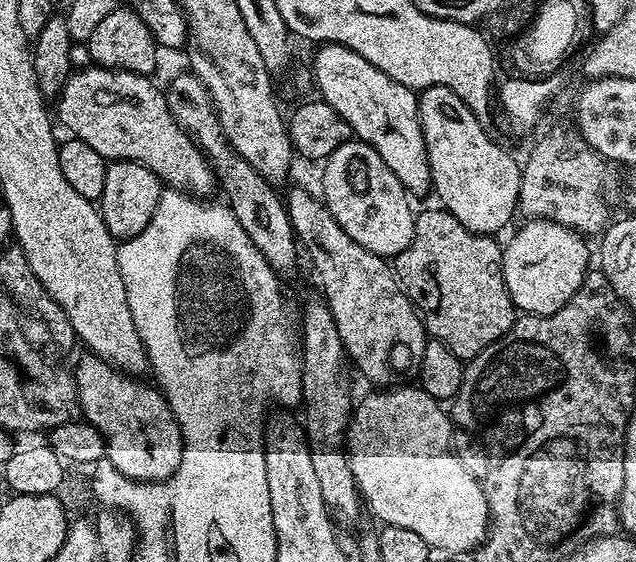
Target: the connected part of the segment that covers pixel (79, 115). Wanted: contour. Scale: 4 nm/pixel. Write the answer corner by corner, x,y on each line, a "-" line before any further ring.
93,64
82,69
75,69
73,73
71,73
70,79
64,84
61,94
59,94
56,99
56,105
58,105
58,114
56,110
57,121
59,123
62,121
63,124
70,129
69,133
73,135
73,137
84,140
84,144
89,144
91,148
96,148
96,152
100,152
102,158
107,160
121,160
123,162
139,162
150,169
151,172
167,187
183,191
191,196
210,196
206,194
212,193
214,188
216,190
216,177
213,167
210,165
209,160
206,159
206,155
202,153
201,148
194,143
194,139
186,133
184,127
182,127
172,116
172,112
166,103
165,93
163,93
161,89
158,91
157,84
150,81
154,80
151,80
145,74
133,74
127,70
109,70
103,66
96,66

